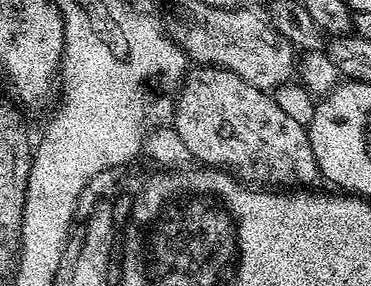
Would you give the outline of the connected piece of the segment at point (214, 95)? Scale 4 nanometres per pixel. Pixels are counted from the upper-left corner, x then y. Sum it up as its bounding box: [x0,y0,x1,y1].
[179,66,318,187]

